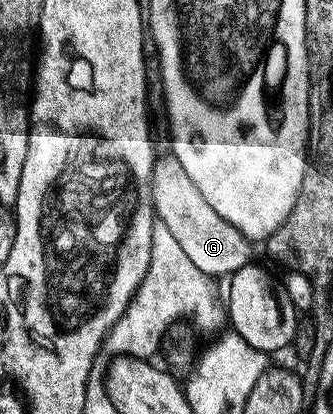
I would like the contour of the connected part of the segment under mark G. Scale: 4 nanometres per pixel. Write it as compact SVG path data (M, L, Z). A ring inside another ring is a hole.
M171 152L154 161L152 198L158 221L166 226L194 266L208 278L227 278L250 265L252 241L229 221L220 218L207 200L200 198L182 164Z

